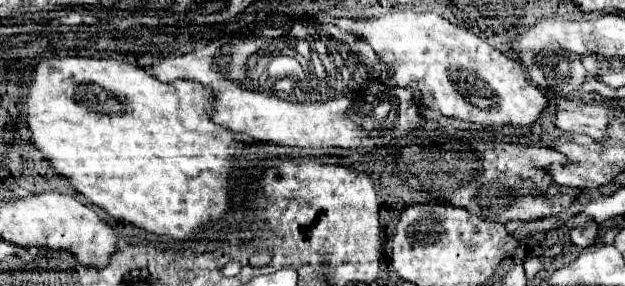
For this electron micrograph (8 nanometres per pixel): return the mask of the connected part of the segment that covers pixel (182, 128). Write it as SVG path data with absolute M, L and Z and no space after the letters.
M65 57L65 59L45 59L39 63L39 67L33 73L33 83L29 85L29 99L25 101L27 109L27 123L31 127L33 145L45 153L49 163L57 167L59 175L71 181L71 185L83 193L93 205L107 211L113 219L121 219L127 223L133 223L139 229L145 229L155 235L173 237L177 241L183 241L187 235L191 235L197 227L215 223L223 219L223 215L231 209L231 197L229 197L229 179L233 175L233 159L243 155L243 141L237 141L233 131L217 125L211 121L213 113L213 89L195 83L195 81L175 81L175 83L163 83L157 77L149 75L149 71L131 65L127 61L119 59L89 59L89 57Z

